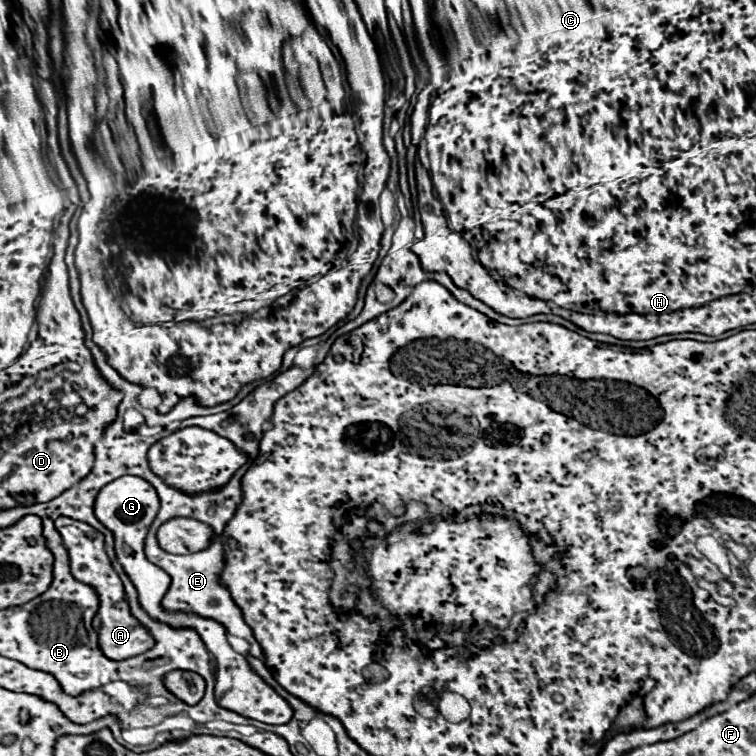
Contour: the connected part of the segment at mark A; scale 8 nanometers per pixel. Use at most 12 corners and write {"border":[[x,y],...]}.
{"border":[[65,516],[55,528],[73,578],[99,594],[93,628],[107,658],[155,642],[129,612],[103,534]]}

